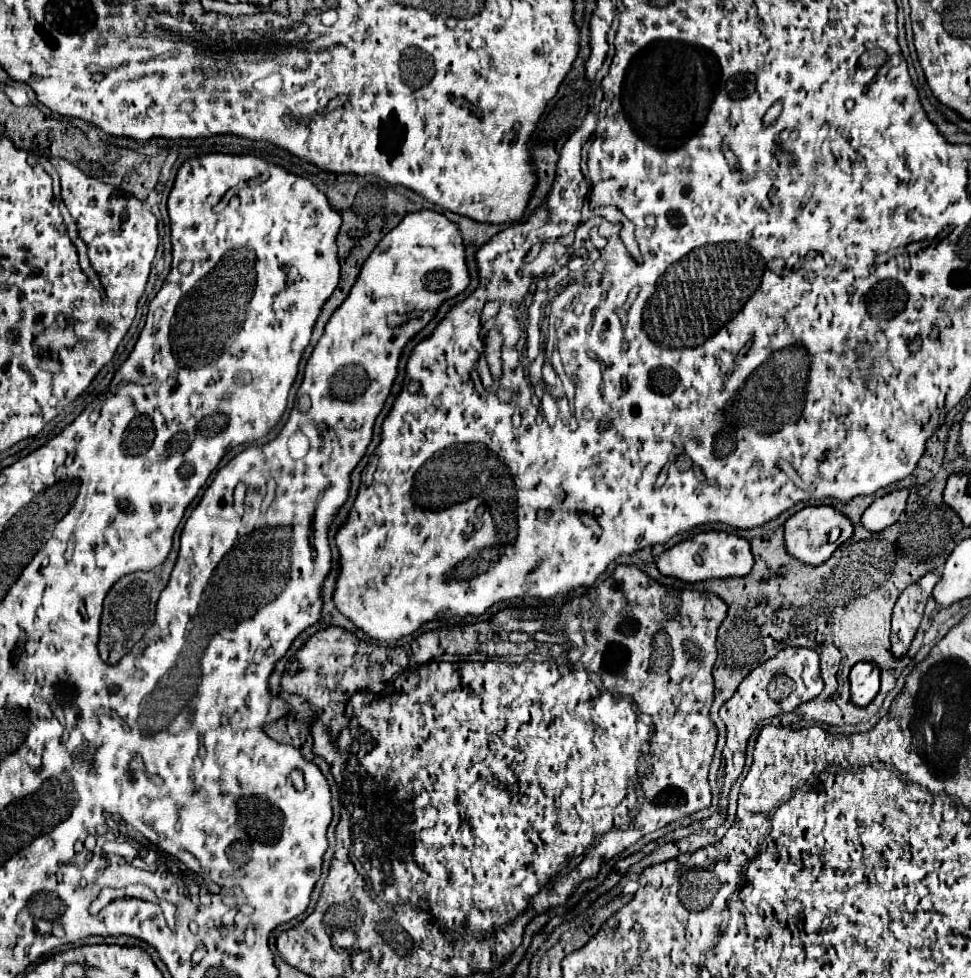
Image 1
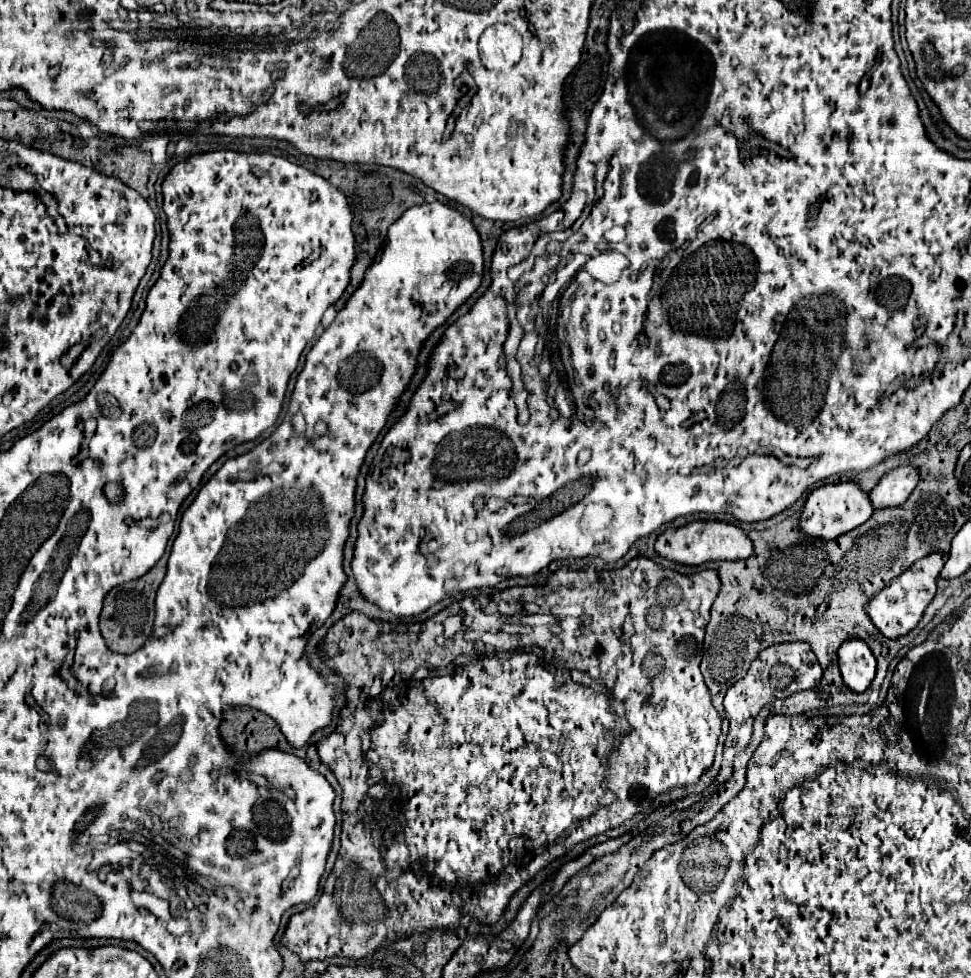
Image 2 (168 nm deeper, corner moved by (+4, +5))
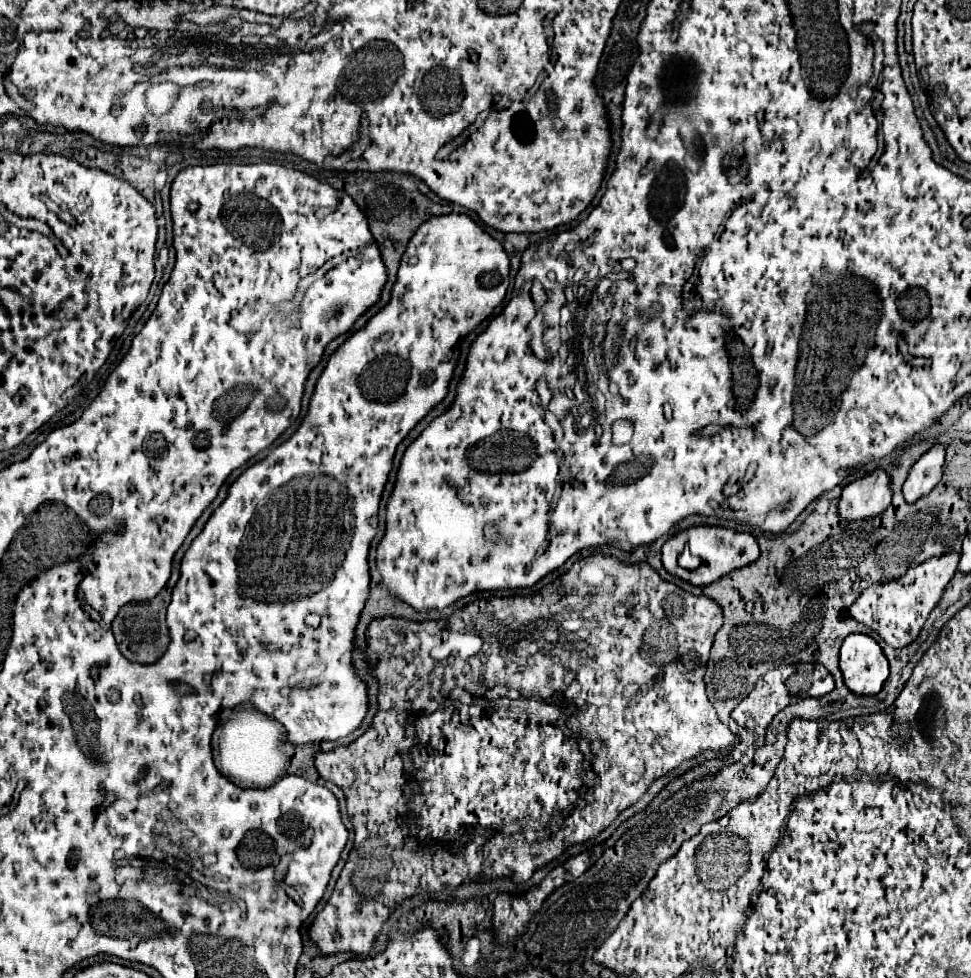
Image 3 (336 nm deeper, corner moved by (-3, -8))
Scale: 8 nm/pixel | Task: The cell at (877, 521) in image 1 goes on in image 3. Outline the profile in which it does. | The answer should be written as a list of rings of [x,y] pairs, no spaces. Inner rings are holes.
[[[936,444],[926,454],[922,454],[922,458],[912,466],[902,488],[906,502],[916,502],[940,482],[944,456],[946,456],[946,448],[942,444]]]

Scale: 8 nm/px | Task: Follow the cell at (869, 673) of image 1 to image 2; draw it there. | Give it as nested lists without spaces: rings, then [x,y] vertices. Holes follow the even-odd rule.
[[[849,639],[839,647],[839,669],[845,685],[855,691],[863,693],[873,677],[875,677],[875,657],[865,641]]]

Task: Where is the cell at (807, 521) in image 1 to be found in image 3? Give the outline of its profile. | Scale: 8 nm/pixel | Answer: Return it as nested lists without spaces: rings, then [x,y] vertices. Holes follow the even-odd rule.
[[[876,468],[864,478],[854,480],[842,490],[838,508],[842,520],[864,520],[868,516],[878,516],[892,502],[890,474]]]

